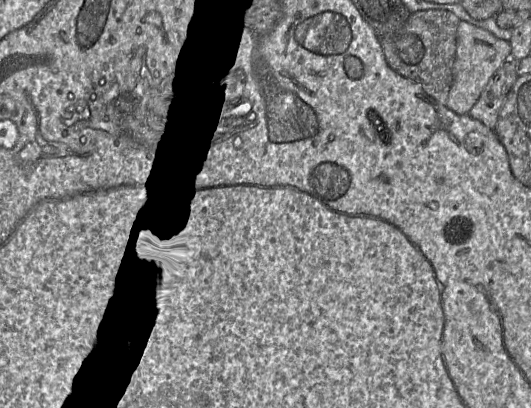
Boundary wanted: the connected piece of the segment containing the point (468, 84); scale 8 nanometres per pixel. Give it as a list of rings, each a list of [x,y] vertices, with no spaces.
[[[460,20],[457,28],[453,80],[445,106],[457,115],[468,114],[490,78],[510,58],[511,46],[508,41],[499,39],[487,30]]]

